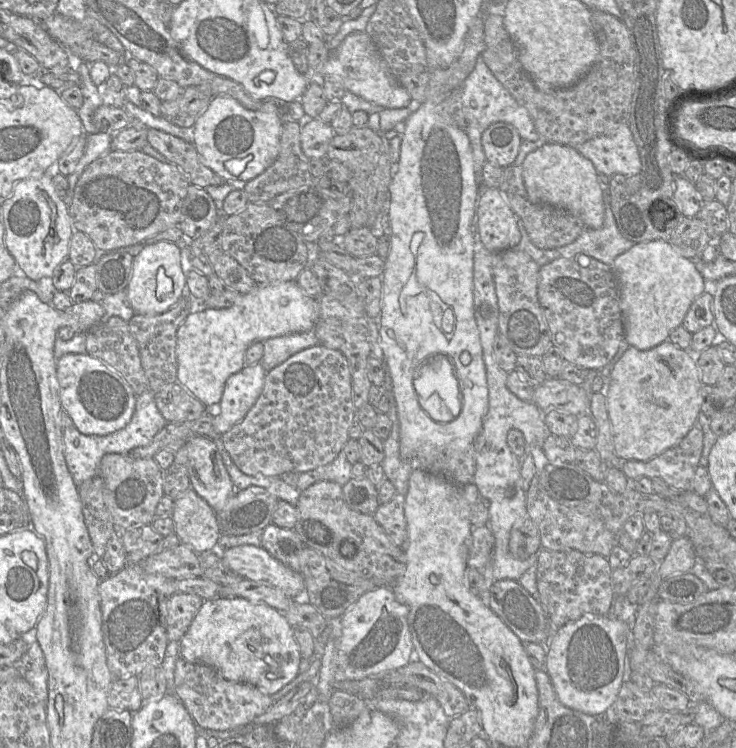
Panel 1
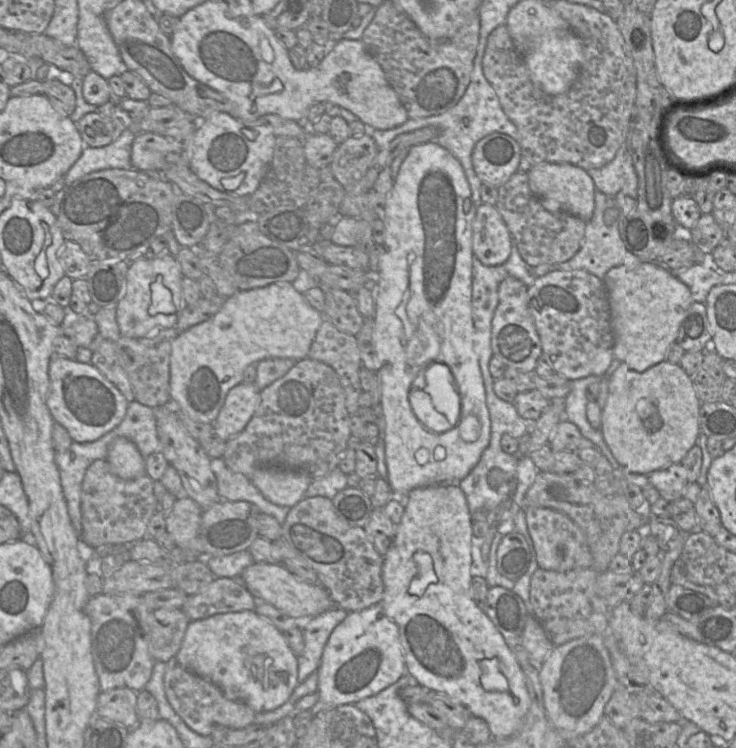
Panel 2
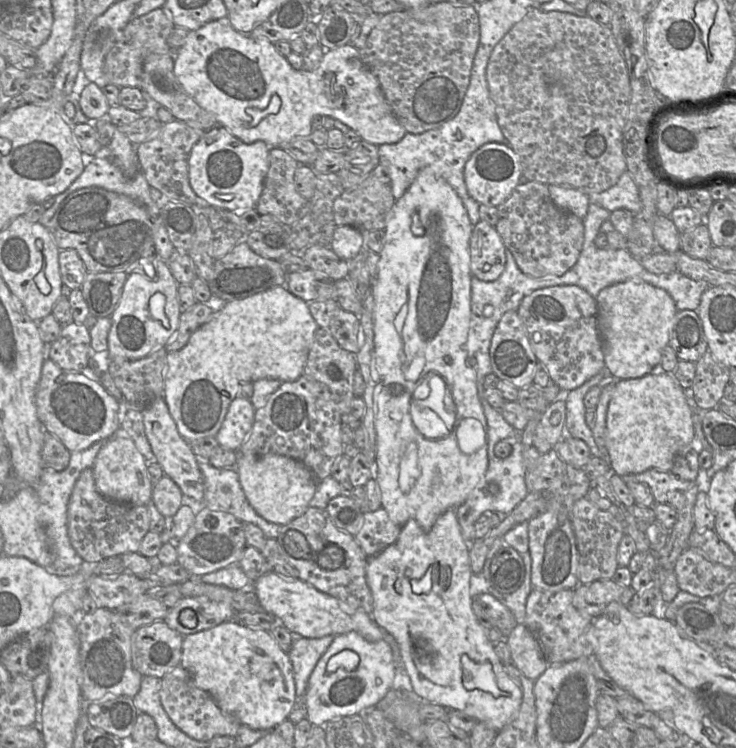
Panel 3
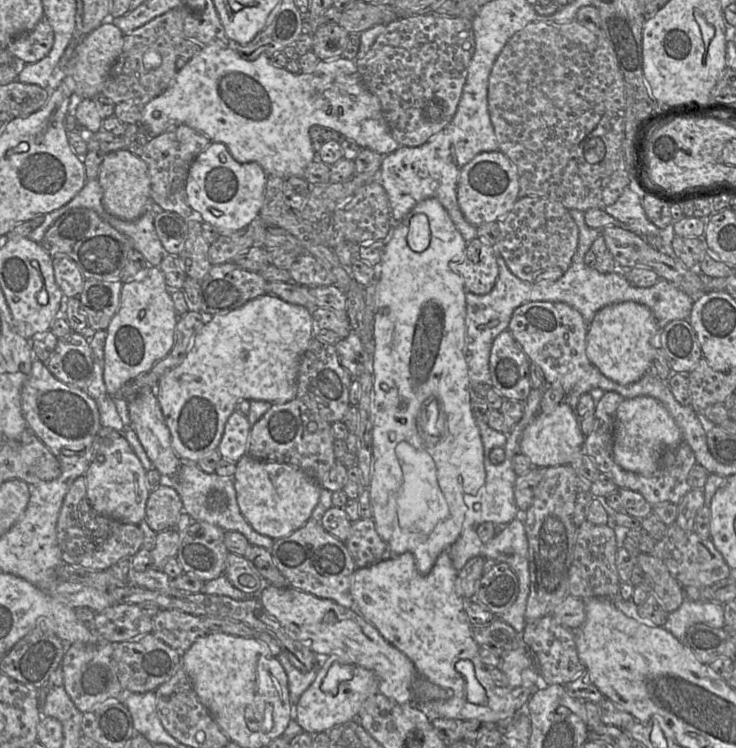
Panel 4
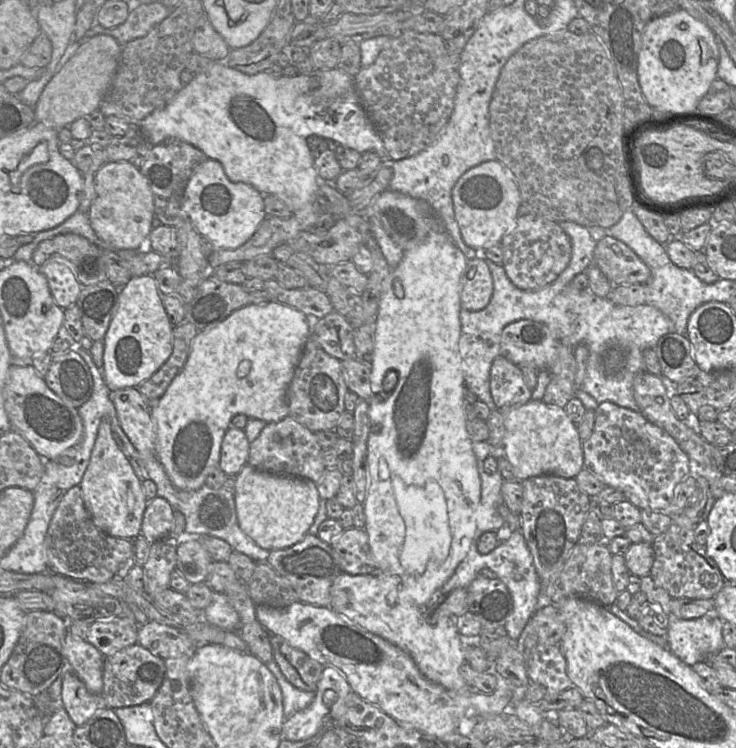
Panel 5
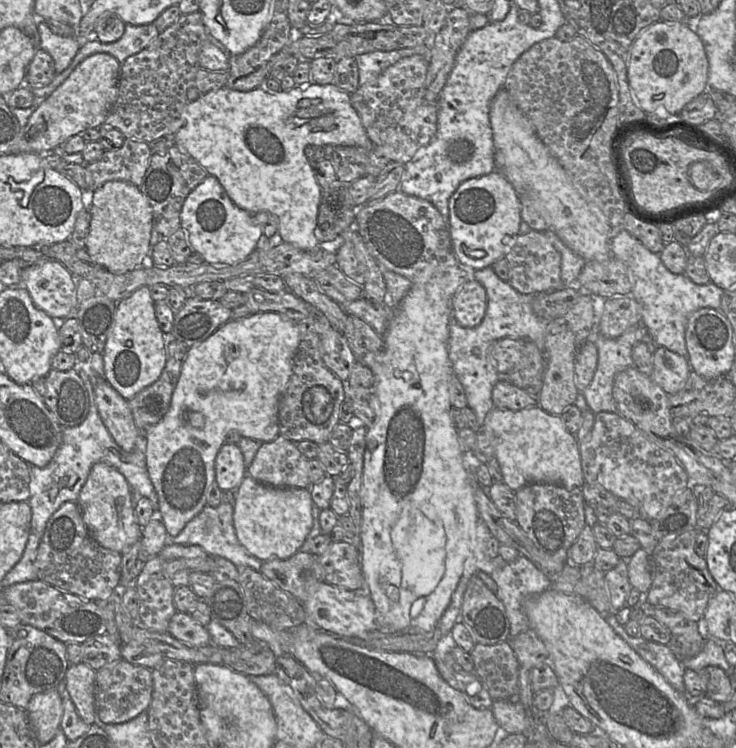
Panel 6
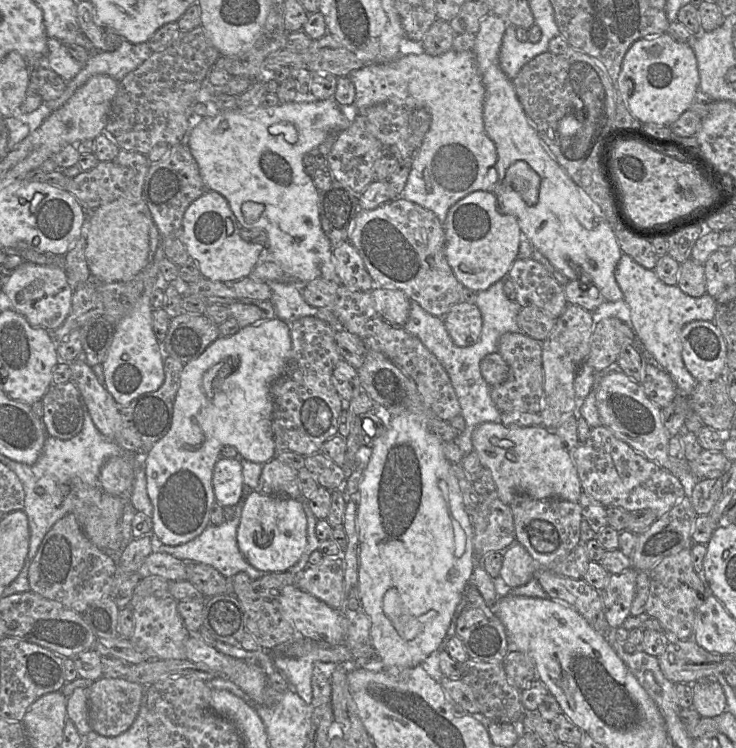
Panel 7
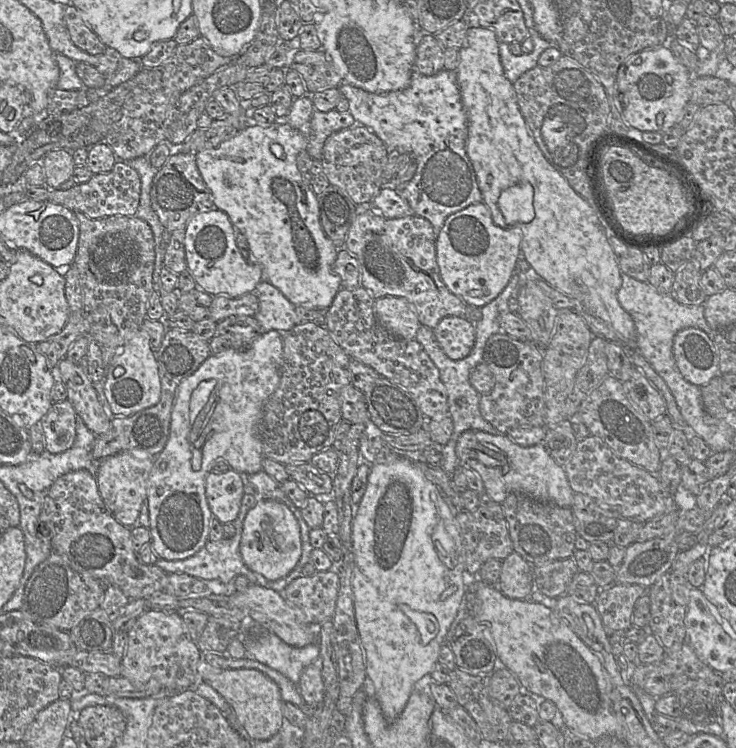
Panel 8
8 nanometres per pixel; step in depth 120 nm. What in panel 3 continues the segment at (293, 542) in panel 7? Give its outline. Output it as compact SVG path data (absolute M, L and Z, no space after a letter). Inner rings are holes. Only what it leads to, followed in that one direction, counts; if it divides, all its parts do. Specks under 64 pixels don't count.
M277 454L238 456L235 470L251 507L262 518L279 526L305 513L318 484L314 473L301 461Z

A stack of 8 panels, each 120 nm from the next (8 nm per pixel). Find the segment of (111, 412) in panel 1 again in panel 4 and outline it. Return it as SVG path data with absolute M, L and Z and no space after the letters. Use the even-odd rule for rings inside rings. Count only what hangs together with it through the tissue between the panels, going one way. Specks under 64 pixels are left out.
M38 359L32 363L31 373L21 391L21 407L28 428L57 457L65 449L84 449L98 436L102 424L96 401L85 390L66 384L52 375L46 364Z

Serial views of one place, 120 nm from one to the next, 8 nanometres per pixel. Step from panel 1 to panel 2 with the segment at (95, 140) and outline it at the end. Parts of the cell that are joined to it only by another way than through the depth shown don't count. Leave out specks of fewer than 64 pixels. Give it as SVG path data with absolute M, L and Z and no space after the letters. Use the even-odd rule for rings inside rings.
M126 129L115 141L100 148L85 147L80 158L66 174L64 186L92 172L106 169L129 169L135 134Z

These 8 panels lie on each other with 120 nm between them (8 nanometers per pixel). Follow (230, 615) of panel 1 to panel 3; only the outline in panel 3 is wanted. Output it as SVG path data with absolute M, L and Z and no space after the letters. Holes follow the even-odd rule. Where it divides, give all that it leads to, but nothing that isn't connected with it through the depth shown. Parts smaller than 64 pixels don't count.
M226 621L213 628L188 634L183 637L180 666L190 674L197 687L213 697L226 715L251 729L272 730L288 719L294 707L296 688L291 661L265 630Z

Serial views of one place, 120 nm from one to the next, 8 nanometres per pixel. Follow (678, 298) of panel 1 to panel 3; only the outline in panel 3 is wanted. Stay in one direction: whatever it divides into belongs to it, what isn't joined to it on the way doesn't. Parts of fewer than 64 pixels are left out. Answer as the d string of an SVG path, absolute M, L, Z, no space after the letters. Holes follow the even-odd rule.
M631 279L605 287L596 302L605 367L619 379L640 378L651 373L660 365L678 312L669 293L641 279Z

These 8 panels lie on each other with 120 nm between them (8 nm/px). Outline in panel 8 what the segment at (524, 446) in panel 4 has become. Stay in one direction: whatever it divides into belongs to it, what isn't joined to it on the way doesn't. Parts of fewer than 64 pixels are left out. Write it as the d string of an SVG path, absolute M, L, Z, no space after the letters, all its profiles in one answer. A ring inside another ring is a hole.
M468 430L458 439L455 451L459 466L468 467L478 473L485 492L498 504L502 504L509 494L520 493L539 502L571 507L574 492L564 468L551 458L543 444L521 447L505 434Z

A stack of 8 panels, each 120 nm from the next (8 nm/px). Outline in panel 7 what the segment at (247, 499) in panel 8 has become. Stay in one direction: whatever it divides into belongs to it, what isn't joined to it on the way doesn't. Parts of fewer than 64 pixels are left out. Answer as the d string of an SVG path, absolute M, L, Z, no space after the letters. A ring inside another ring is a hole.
M244 485L242 488L242 495L236 506L234 507L235 514L229 521L224 521L219 526L208 525L208 527L193 540L180 544L177 546L169 546L162 544L156 537L151 537L153 551L166 552L175 558L184 562L197 562L212 566L218 570L226 578L232 579L238 572L245 572L252 580L257 580L264 576L267 572L254 568L241 554L237 544L237 528L240 522L241 512L243 509L246 497L253 489Z

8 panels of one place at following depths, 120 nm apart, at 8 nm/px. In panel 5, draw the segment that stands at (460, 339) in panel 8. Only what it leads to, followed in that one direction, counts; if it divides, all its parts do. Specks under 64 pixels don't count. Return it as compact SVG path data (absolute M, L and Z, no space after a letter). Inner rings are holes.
M479 254L467 261L461 278L461 308L476 312L484 309L493 293L493 278L487 261Z

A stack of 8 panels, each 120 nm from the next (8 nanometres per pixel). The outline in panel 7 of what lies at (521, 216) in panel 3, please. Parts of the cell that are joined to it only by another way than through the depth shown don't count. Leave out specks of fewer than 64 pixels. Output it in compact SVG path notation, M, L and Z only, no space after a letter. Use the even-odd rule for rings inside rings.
M516 259L509 270L516 291L516 301L523 308L534 305L552 319L557 319L567 305L563 287L553 275L533 259Z

